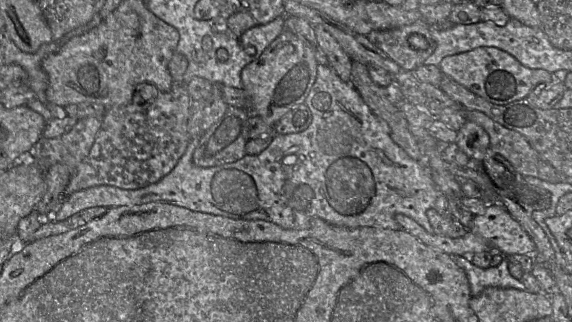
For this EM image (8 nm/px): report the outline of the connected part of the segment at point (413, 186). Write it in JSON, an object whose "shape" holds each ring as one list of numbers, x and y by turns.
{"shape":[[318,64,316,80,304,104,312,114,311,124,299,133,273,134,270,144,258,155,213,167,200,167,193,163,193,152,201,132,191,138,175,167,159,181,138,189,122,189,111,185,98,185,65,197,51,218,64,221,81,211,96,207,139,205,162,201,193,211,222,215,235,219,271,221,285,229,305,229,313,218,347,228,381,227,398,230,397,214,415,220,428,233,434,234,427,211,433,209,440,190,432,178,425,161,411,158,389,134,387,126,371,111,351,82,344,82,329,64]]}

